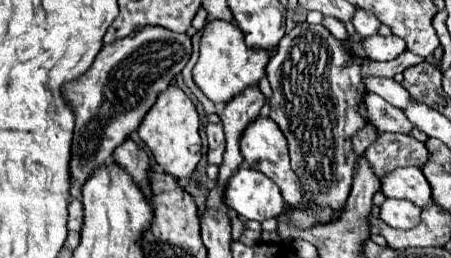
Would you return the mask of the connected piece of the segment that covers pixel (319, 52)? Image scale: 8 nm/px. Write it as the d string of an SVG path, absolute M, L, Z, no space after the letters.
M309 23L297 25L279 41L277 53L267 65L269 83L273 89L269 117L283 131L289 145L291 167L313 203L329 205L333 211L341 211L349 197L357 163L351 137L365 125L365 119L357 111L357 105L361 103L361 91L365 91L361 81L363 73L395 77L397 73L403 73L405 69L423 61L423 57L417 57L409 51L403 51L401 57L389 63L351 57L345 45L323 25Z

